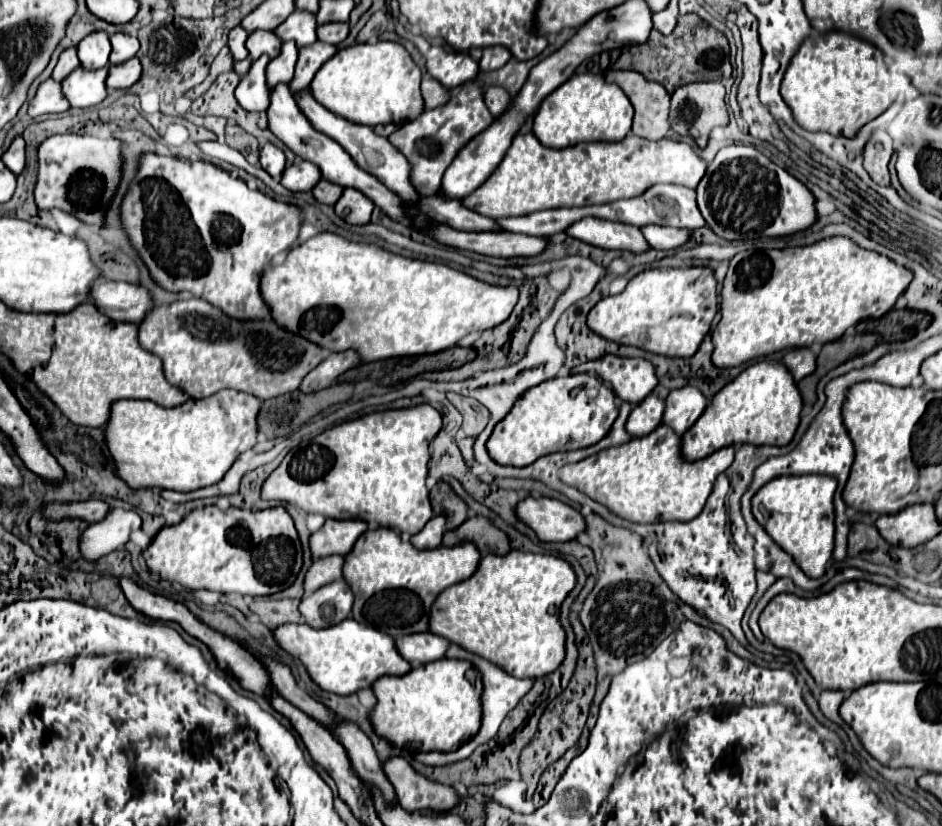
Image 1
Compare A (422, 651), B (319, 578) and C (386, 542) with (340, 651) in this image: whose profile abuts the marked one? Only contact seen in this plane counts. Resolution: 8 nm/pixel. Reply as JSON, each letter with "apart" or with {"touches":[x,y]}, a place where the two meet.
{"A":{"touches":[401,655]},"B":"apart","C":{"touches":[373,628]}}

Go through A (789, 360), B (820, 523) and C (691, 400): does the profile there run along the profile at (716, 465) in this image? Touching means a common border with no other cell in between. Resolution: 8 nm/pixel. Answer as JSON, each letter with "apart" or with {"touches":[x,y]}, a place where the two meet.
{"A":"apart","B":"apart","C":{"touches":[671,429]}}

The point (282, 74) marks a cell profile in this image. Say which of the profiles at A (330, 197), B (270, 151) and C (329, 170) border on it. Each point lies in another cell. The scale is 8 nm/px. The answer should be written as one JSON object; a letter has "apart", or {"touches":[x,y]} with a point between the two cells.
{"A":"apart","B":"apart","C":{"touches":[279,83]}}

